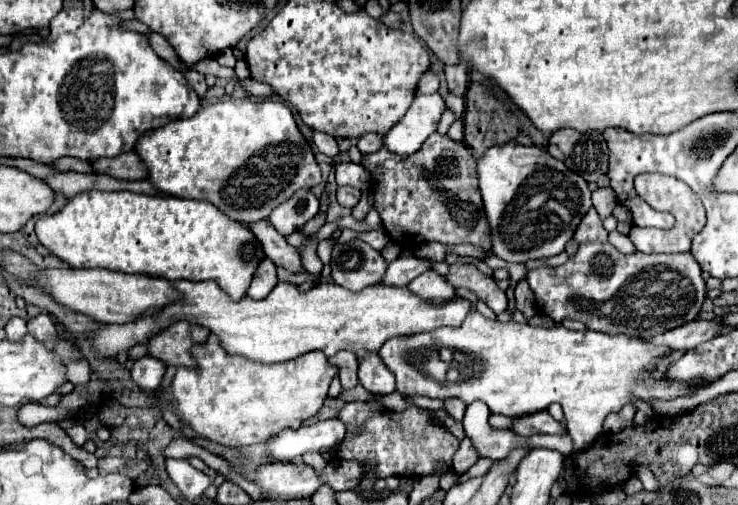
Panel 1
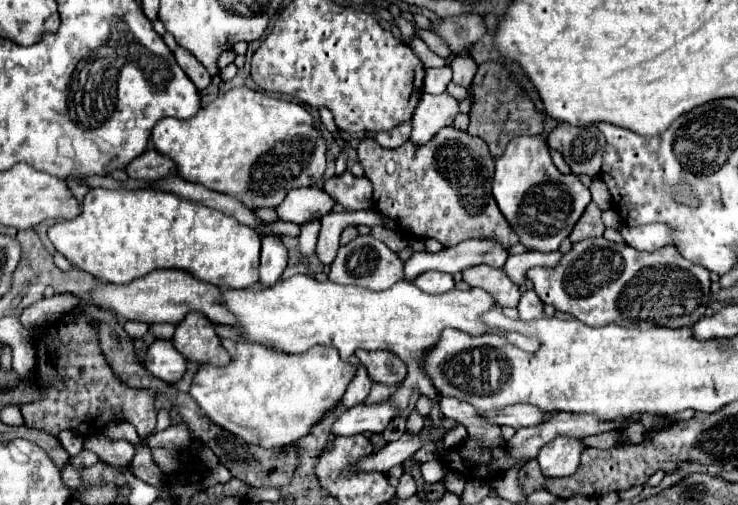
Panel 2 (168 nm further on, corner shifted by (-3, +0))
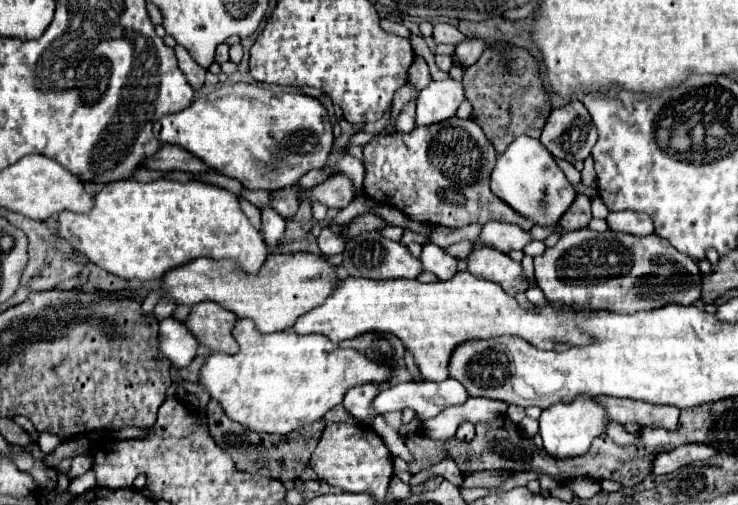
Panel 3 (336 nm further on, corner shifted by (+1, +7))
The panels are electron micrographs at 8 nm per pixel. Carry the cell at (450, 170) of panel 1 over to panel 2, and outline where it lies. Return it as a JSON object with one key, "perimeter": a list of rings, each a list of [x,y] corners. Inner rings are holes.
{"perimeter":[[[453,126],[439,130],[427,144],[415,146],[405,142],[395,150],[381,148],[375,140],[363,140],[357,146],[359,162],[365,168],[365,178],[373,184],[373,204],[375,208],[395,220],[399,230],[409,238],[435,238],[443,246],[457,246],[463,240],[479,238],[479,240],[495,240],[505,248],[517,244],[517,234],[505,222],[503,214],[497,208],[497,202],[491,196],[491,180],[495,172],[493,156],[487,150],[487,144],[481,138],[469,136]]]}

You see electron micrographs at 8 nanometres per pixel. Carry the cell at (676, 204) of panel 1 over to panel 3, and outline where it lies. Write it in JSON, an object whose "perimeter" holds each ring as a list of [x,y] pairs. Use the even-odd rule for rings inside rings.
{"perimeter":[[[617,211],[617,213],[609,213],[607,215],[607,225],[613,231],[621,231],[621,233],[629,233],[629,235],[651,235],[653,233],[653,221],[649,215],[641,215],[637,211]]]}

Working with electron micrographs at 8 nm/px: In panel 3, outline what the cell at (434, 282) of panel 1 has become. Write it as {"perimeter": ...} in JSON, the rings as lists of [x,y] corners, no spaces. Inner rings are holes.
{"perimeter":[[[425,243],[423,253],[421,253],[421,263],[425,271],[435,273],[439,279],[449,279],[457,273],[457,259],[445,253],[445,249],[437,247],[435,243]]]}

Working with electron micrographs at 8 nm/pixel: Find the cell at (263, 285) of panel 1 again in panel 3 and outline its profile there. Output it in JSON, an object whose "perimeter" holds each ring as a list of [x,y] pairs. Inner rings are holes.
{"perimeter":[[[271,207],[271,209],[261,209],[261,221],[263,221],[261,233],[267,245],[269,247],[277,245],[277,241],[283,237],[283,231],[285,231],[285,219]]]}

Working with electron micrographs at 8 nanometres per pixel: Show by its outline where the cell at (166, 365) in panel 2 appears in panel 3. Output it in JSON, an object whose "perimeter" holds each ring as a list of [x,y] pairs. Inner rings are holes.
{"perimeter":[[[167,317],[161,321],[159,327],[159,347],[163,355],[171,361],[171,365],[183,369],[197,355],[199,341],[191,333],[187,333],[185,323],[175,317]]]}

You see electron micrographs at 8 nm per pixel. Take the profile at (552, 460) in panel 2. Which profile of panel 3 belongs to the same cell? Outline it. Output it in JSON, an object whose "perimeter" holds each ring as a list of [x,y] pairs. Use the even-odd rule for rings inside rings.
{"perimeter":[[[577,397],[577,401],[571,403],[557,403],[551,405],[541,413],[539,419],[539,431],[543,437],[543,445],[547,453],[555,459],[567,459],[567,457],[579,457],[587,453],[591,441],[605,433],[605,427],[609,421],[605,421],[605,409],[597,405],[597,397]]]}

